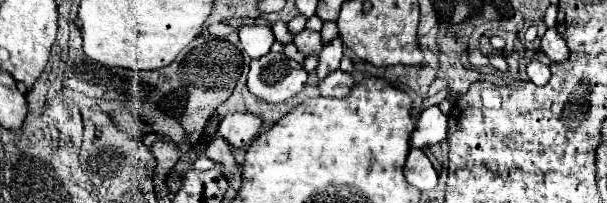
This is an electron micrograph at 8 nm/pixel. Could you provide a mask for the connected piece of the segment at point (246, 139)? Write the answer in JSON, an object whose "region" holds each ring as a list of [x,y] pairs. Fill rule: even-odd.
{"region":[[[249,112],[227,114],[219,124],[217,136],[227,140],[235,148],[245,148],[251,140],[257,138],[261,124],[263,120],[257,114],[249,114]]]}

